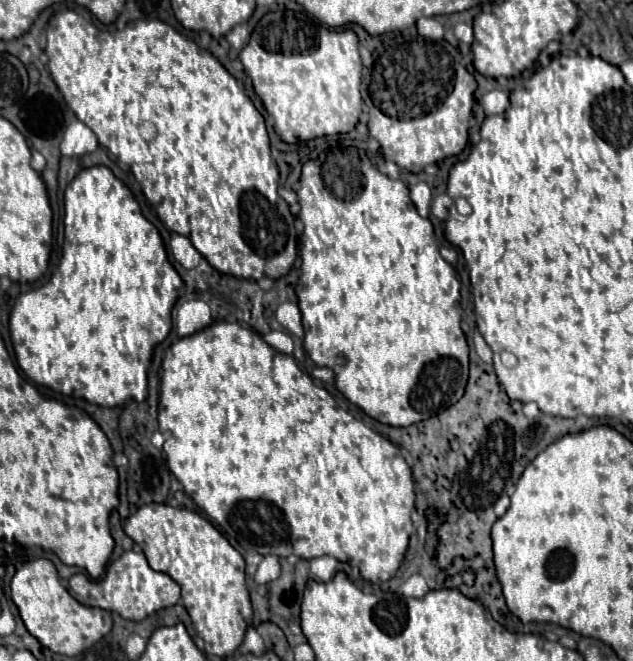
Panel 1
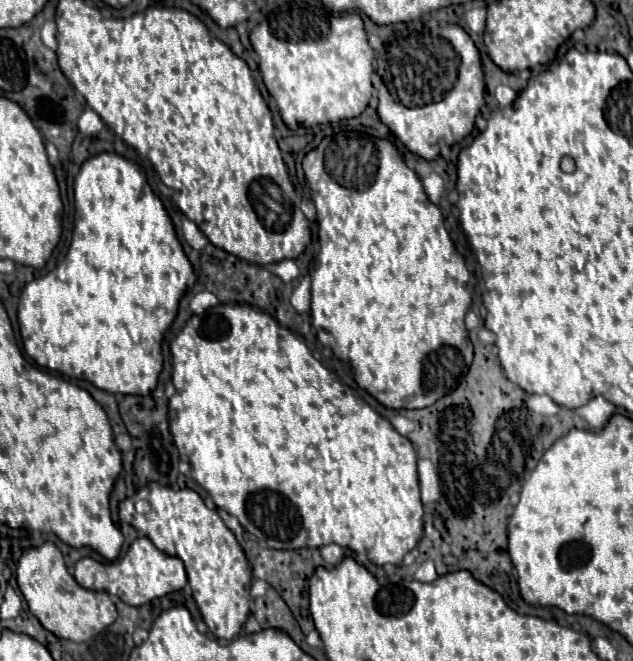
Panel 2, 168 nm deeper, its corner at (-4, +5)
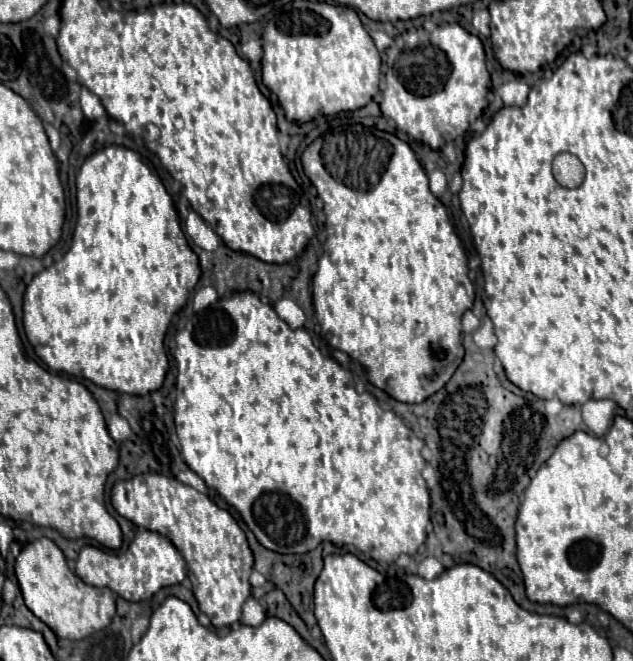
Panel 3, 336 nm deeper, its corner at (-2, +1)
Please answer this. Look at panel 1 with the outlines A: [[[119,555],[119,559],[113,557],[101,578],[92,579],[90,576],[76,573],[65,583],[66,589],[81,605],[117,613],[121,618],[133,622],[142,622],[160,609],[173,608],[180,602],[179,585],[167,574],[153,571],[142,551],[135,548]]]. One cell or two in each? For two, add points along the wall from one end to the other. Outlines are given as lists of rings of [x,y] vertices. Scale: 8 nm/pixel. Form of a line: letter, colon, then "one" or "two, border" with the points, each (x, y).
A: one

